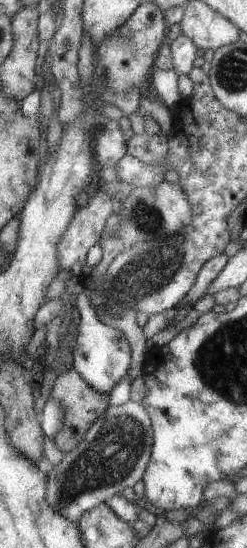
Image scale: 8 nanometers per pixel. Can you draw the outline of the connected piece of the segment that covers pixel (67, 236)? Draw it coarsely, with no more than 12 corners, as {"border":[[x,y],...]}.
{"border":[[102,189],[77,209],[57,243],[61,276],[81,276],[114,198]]}

